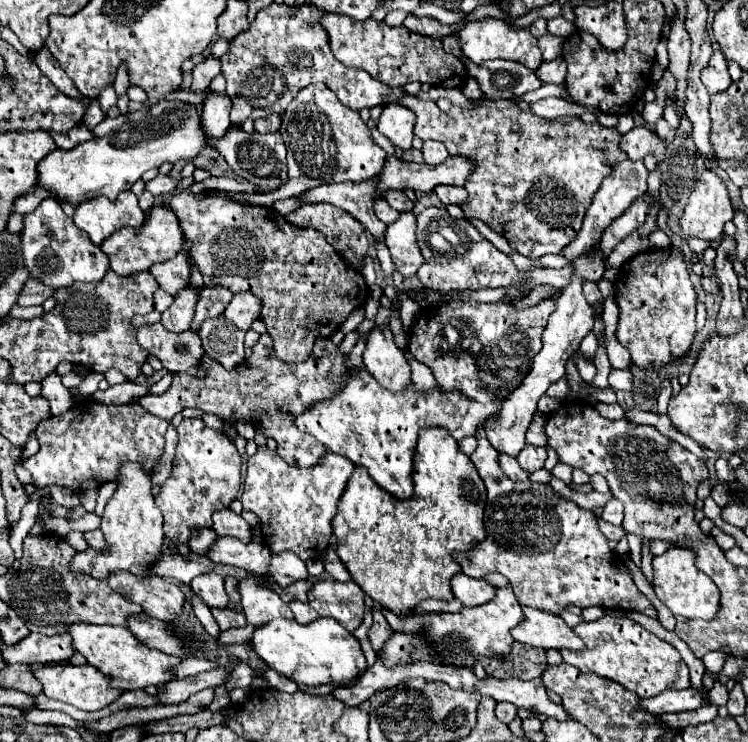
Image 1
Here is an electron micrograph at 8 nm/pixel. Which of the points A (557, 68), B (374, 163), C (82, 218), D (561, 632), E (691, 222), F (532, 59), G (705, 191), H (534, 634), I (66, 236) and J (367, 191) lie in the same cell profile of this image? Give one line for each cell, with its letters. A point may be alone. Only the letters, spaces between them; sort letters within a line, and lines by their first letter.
A
B
C
D H
E G
F
I
J

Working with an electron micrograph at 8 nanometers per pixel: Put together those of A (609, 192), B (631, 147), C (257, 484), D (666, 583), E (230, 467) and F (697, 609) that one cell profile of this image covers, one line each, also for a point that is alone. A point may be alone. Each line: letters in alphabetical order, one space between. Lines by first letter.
A
B
C
D F
E

